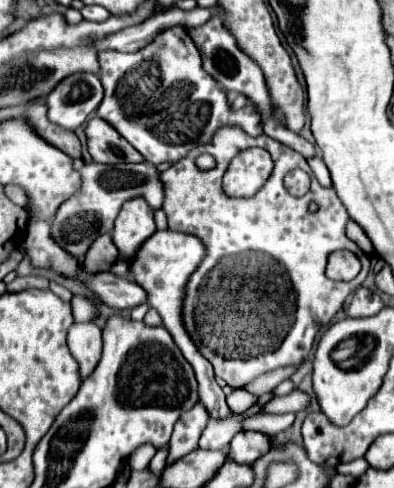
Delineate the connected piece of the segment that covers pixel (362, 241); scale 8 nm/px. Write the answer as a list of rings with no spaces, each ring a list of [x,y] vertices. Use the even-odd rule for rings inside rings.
[[[349,221],[347,223],[347,235],[349,235],[349,239],[353,239],[365,253],[373,253],[373,245],[371,245],[371,241],[369,241],[369,237],[363,233],[363,229],[355,223],[355,221]]]

